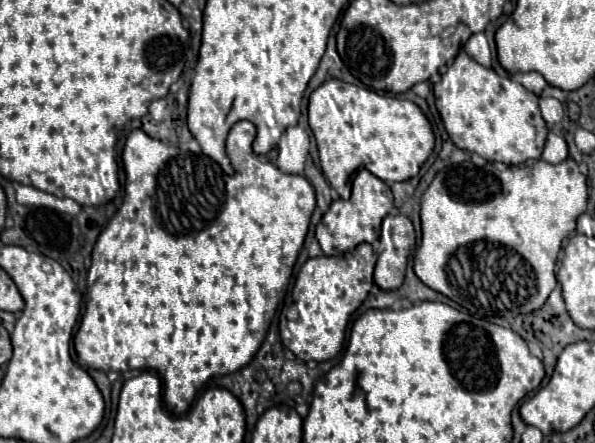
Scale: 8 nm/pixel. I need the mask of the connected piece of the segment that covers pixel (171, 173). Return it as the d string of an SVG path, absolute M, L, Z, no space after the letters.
M251 121L235 123L225 142L227 153L224 169L221 168L223 171L207 171L209 159L205 159L203 161L205 177L197 177L199 161L197 161L195 153L183 153L179 147L171 147L159 139L149 137L145 131L135 129L127 137L127 143L123 149L123 167L125 167L125 175L127 175L127 181L124 184L123 205L113 215L107 229L99 235L99 239L93 247L91 267L86 281L89 301L86 303L85 315L83 315L81 325L73 339L75 351L77 351L77 361L81 367L91 367L91 369L101 369L101 371L122 373L129 369L153 369L163 383L165 403L173 415L185 413L189 409L189 405L193 403L197 389L211 377L235 373L253 359L253 355L257 353L257 349L261 347L261 343L267 335L271 317L275 315L275 311L286 295L293 265L303 247L303 241L305 241L305 235L309 229L309 221L311 221L311 215L315 209L315 191L313 191L311 183L301 175L287 175L287 173L279 171L265 155L255 154L252 149L255 135L257 135L257 131Z

